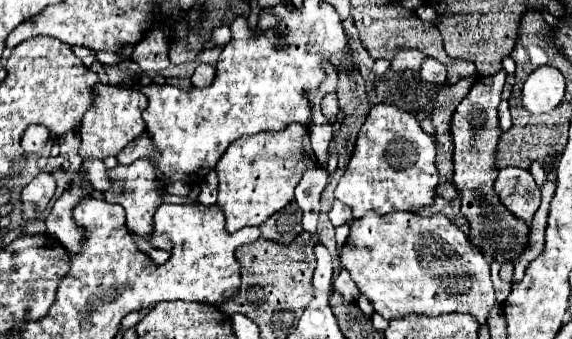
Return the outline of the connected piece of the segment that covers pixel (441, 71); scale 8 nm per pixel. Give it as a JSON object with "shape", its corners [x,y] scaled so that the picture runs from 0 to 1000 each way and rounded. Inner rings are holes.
{"shape":[[[745,171],[734,195],[731,224],[738,242],[773,254],[773,248],[780,248],[780,195],[773,183],[766,183],[762,171]]]}

